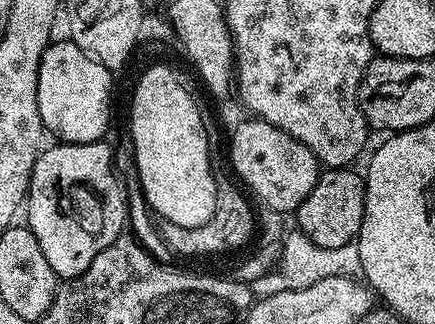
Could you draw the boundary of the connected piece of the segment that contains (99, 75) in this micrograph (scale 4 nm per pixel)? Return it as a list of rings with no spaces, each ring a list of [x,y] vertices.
[[[71,40],[50,41],[41,54],[37,103],[41,125],[61,142],[99,142],[109,130],[114,75]]]

